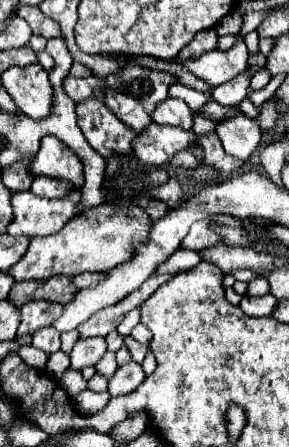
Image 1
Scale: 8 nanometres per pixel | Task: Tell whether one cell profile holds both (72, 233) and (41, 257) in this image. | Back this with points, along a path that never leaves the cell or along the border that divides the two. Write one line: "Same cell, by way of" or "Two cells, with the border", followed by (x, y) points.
Same cell, by way of (65, 252), (47, 252)

